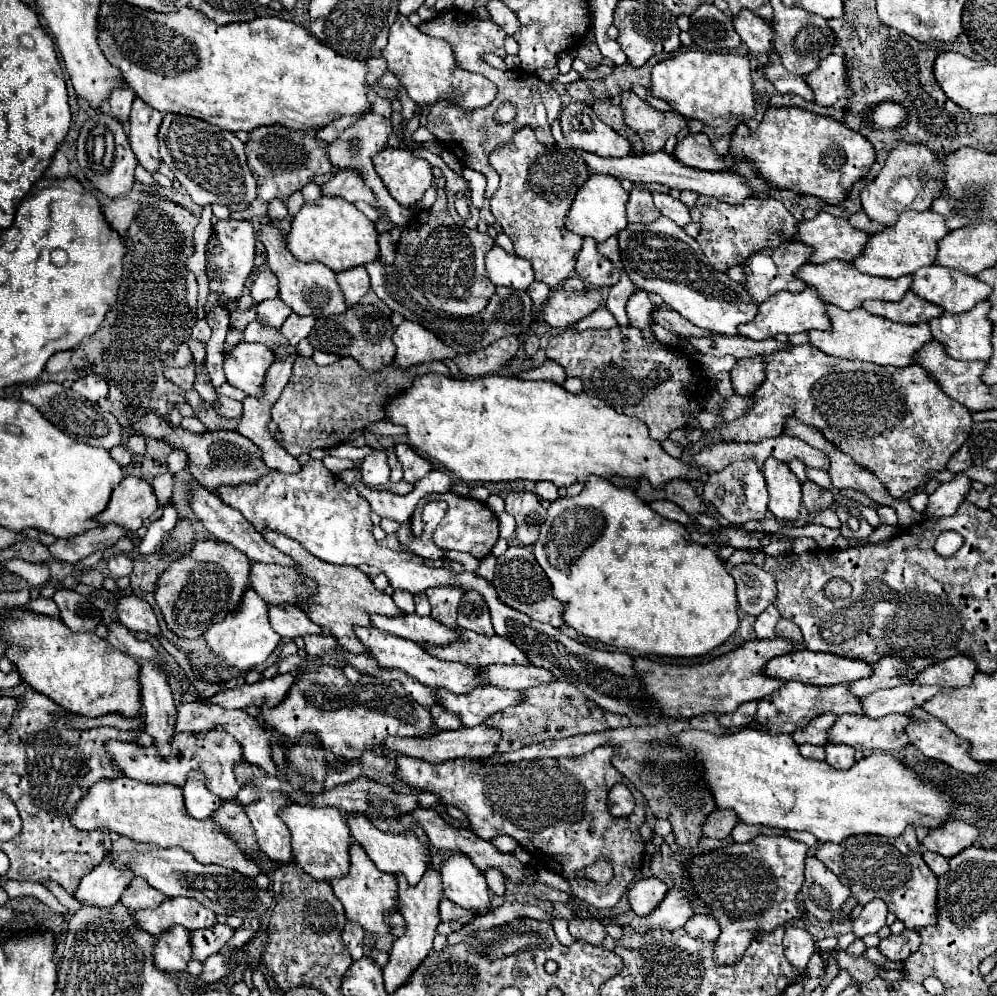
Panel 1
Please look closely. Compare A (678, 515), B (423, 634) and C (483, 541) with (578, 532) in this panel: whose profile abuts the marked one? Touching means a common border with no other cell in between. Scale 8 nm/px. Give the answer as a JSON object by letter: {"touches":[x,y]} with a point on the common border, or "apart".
{"A":{"touches":[665,517]},"B":"apart","C":"apart"}

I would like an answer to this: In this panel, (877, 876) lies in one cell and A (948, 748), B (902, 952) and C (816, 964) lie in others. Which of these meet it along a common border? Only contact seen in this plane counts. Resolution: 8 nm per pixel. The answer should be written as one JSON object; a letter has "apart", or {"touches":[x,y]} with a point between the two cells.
{"A":"apart","B":{"touches":[911,929]},"C":"apart"}

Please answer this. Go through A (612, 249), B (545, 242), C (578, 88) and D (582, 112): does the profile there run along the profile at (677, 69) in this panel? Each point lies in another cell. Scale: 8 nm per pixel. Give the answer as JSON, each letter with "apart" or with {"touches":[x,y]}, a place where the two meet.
{"A":"apart","B":"apart","C":"apart","D":"apart"}

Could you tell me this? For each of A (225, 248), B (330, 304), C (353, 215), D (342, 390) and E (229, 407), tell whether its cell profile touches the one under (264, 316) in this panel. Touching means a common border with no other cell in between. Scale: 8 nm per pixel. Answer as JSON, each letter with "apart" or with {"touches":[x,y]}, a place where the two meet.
{"A":"apart","B":{"touches":[286,304]},"C":"apart","D":"apart","E":"apart"}

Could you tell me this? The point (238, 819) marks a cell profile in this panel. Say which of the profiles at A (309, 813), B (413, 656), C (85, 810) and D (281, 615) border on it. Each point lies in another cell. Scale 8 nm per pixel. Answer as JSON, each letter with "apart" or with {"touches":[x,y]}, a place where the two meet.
{"A":"apart","B":"apart","C":{"touches":[234,841]},"D":"apart"}

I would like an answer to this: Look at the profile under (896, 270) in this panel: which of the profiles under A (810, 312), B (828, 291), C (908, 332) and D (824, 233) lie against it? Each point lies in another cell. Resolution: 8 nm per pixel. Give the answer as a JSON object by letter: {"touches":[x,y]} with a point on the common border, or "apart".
{"A":"apart","B":{"touches":[877,275]},"C":"apart","D":{"touches":[864,249]}}

